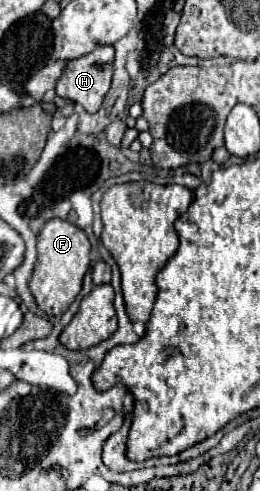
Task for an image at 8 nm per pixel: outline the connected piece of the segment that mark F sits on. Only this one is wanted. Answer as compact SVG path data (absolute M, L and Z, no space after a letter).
M60 218L48 220L38 234L38 260L28 282L28 288L38 308L44 310L50 318L60 318L64 310L72 304L72 300L78 296L88 264L90 264L90 242L86 234L66 220Z

